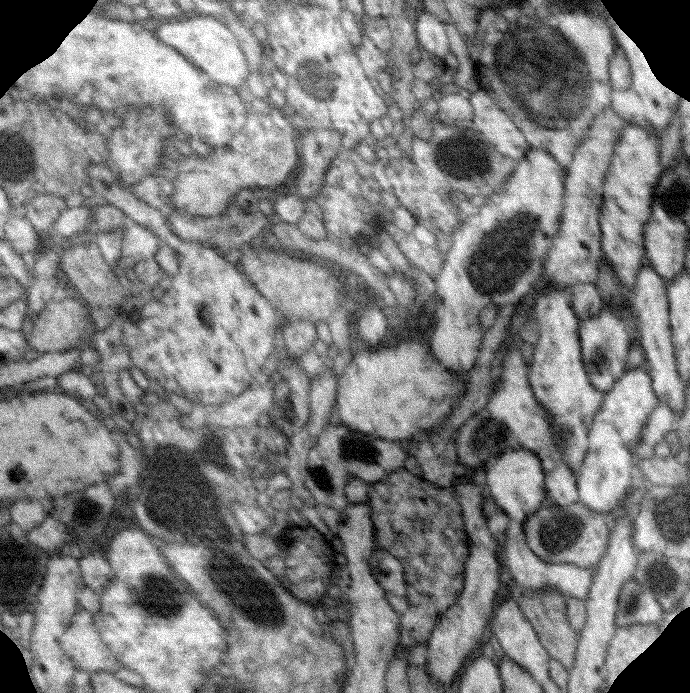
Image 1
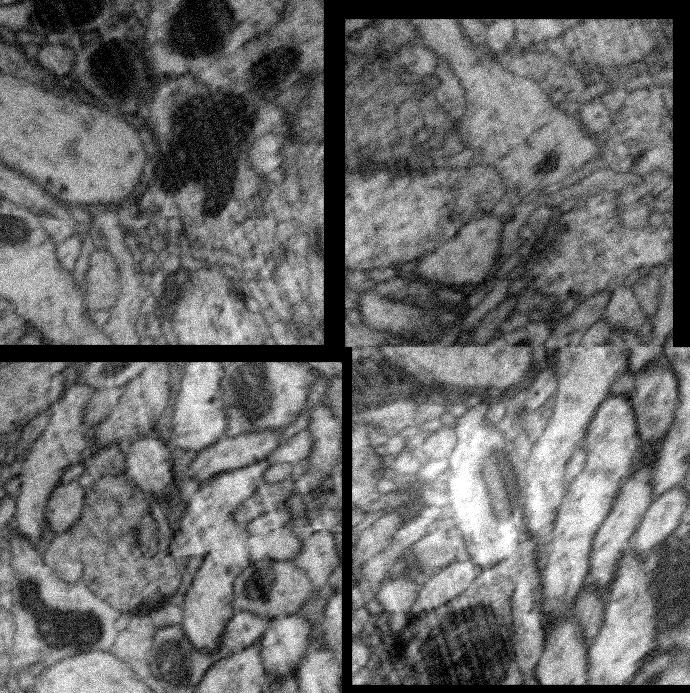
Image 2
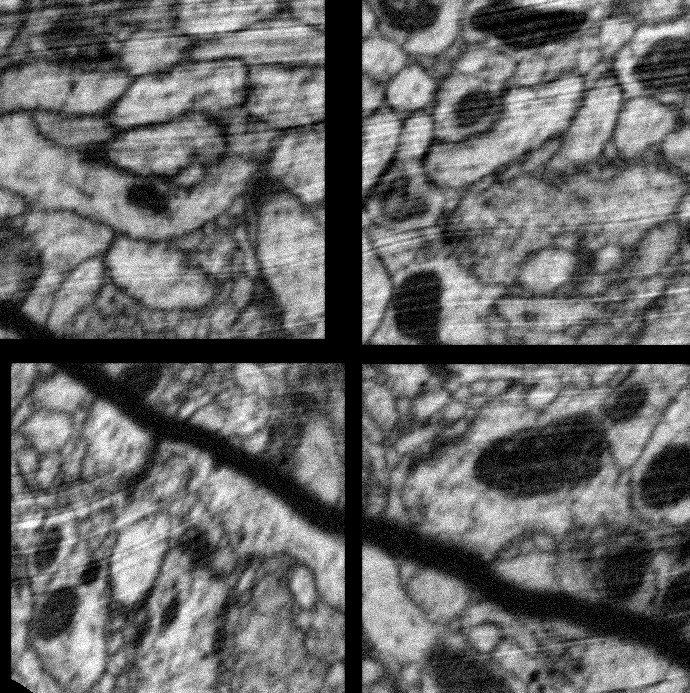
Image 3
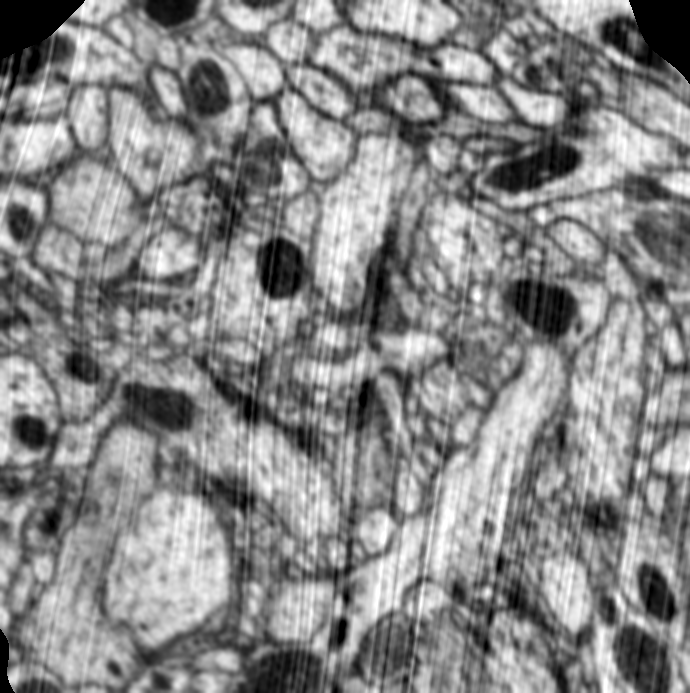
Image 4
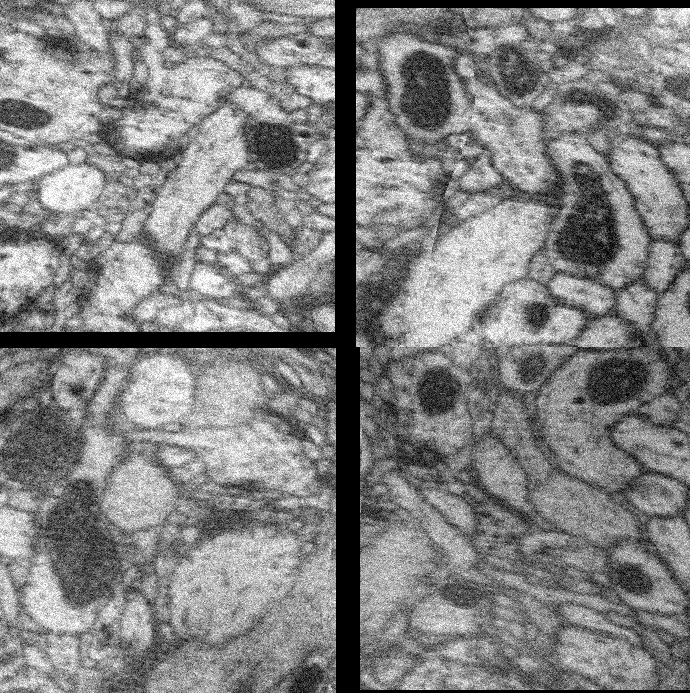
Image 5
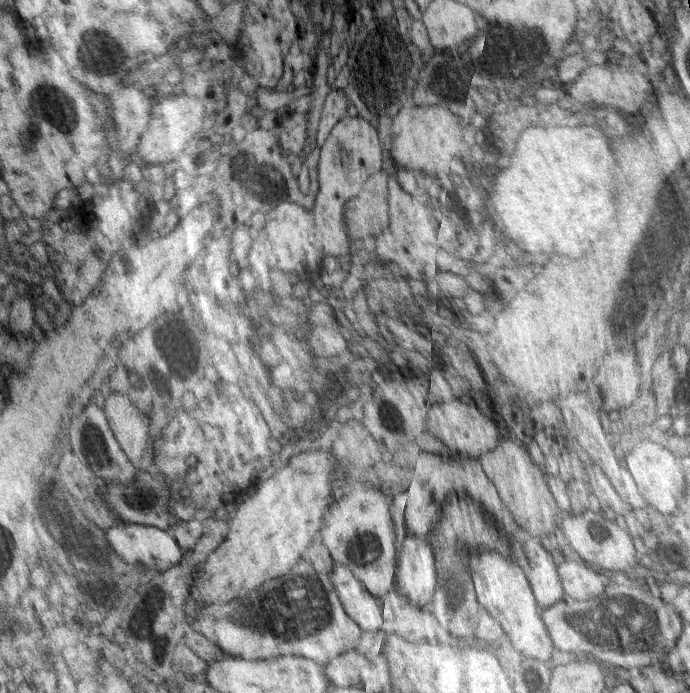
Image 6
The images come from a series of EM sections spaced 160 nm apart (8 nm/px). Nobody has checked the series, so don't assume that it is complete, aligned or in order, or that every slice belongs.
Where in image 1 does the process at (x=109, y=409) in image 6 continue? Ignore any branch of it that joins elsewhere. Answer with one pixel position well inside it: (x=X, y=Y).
(x=497, y=128)

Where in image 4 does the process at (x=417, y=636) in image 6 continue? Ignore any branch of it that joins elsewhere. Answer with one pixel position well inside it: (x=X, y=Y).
(x=286, y=42)

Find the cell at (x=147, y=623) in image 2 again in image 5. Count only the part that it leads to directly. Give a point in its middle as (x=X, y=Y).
(x=462, y=347)

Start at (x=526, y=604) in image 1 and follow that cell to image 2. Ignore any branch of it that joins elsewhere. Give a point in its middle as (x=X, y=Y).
(x=267, y=499)

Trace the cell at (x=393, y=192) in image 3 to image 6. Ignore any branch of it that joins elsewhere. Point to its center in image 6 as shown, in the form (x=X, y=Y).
(x=427, y=479)

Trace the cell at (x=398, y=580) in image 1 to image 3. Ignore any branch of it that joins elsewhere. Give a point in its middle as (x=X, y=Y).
(x=542, y=272)

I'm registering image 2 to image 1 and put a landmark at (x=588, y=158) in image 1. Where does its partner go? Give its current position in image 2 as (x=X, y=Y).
(x=522, y=602)

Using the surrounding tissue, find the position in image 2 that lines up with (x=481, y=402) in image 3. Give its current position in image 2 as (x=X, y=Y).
(x=261, y=211)

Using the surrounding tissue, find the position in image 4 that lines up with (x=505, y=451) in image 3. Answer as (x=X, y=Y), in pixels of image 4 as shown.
(x=187, y=401)

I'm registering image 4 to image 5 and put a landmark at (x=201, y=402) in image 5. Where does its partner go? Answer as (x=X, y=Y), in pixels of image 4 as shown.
(x=359, y=505)

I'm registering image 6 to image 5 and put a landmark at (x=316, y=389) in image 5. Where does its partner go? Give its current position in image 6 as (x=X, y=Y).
(x=369, y=299)

